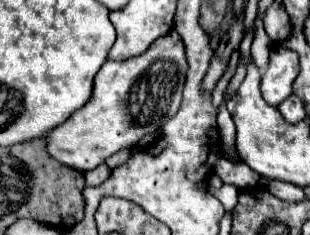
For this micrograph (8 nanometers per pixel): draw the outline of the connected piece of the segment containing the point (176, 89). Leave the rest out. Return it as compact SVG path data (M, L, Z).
M175 30L155 40L141 56L125 62L105 62L95 76L93 96L65 124L47 136L47 152L69 168L89 172L119 150L133 148L143 136L157 132L181 104L187 74L185 44Z

